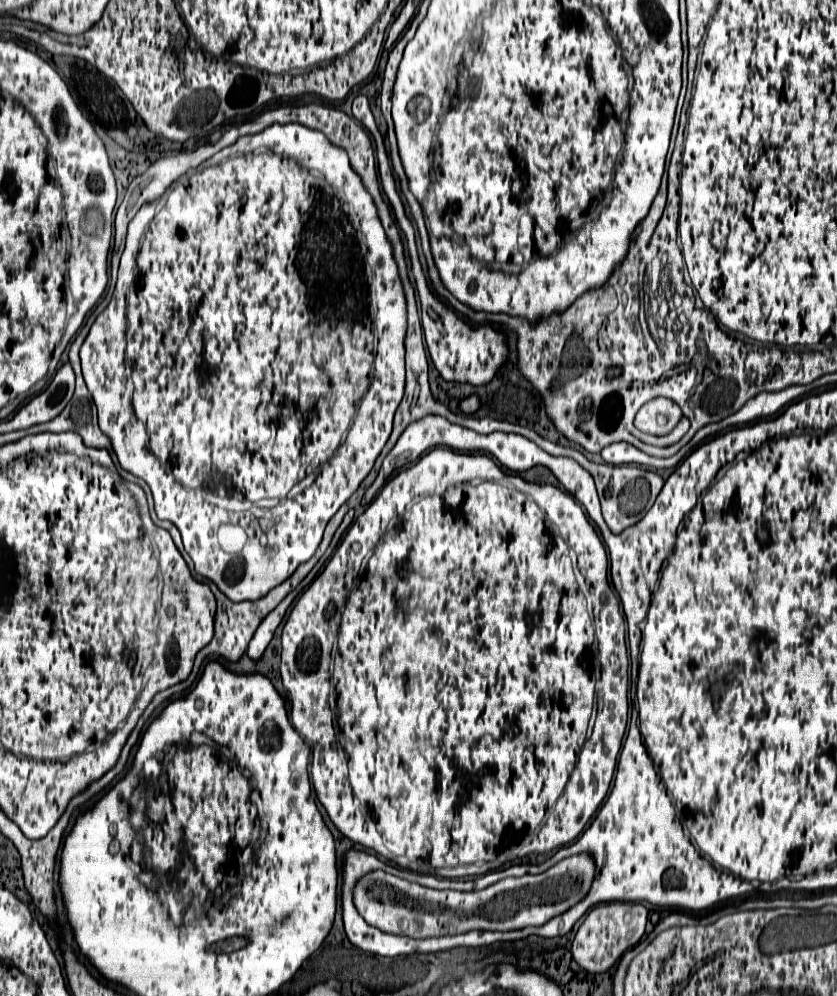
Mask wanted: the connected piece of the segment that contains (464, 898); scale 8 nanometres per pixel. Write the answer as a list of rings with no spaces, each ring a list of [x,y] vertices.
[[[572,856],[538,876],[506,878],[484,890],[456,892],[432,890],[408,880],[384,874],[380,870],[366,874],[354,890],[354,902],[362,918],[382,932],[430,938],[446,934],[462,934],[468,930],[518,930],[524,926],[540,926],[576,904],[594,878],[594,862],[588,856]]]

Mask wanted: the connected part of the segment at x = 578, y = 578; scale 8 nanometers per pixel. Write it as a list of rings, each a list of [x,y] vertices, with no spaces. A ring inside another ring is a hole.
[[[434,448],[434,450],[430,450],[430,452],[428,452],[428,454],[424,454],[424,456],[422,456],[422,458],[420,458],[420,460],[418,460],[418,462],[414,462],[414,464],[410,464],[410,466],[408,466],[408,468],[402,468],[402,470],[400,470],[400,472],[398,472],[398,474],[396,474],[396,476],[394,476],[394,478],[392,478],[392,480],[388,480],[388,482],[386,482],[386,484],[385,484],[385,485],[384,485],[384,487],[383,487],[383,488],[382,488],[382,490],[380,490],[380,492],[379,492],[379,494],[378,494],[378,496],[376,496],[376,498],[374,498],[374,502],[372,502],[372,504],[370,504],[370,506],[368,506],[368,508],[366,508],[366,510],[364,510],[364,512],[362,512],[362,514],[360,514],[360,516],[358,516],[358,518],[356,518],[356,520],[354,520],[354,524],[352,524],[352,526],[350,526],[350,530],[348,530],[348,534],[346,534],[346,536],[344,536],[344,540],[342,540],[342,544],[340,544],[340,546],[338,546],[338,550],[336,550],[336,554],[334,554],[334,556],[332,556],[332,558],[330,558],[330,562],[328,562],[328,564],[326,564],[326,568],[324,568],[324,570],[322,570],[322,574],[320,574],[320,576],[318,576],[318,578],[316,578],[316,580],[314,580],[314,582],[312,582],[312,584],[310,584],[310,586],[308,586],[308,588],[306,588],[306,592],[302,592],[302,596],[300,596],[300,598],[298,598],[298,600],[296,600],[296,604],[294,604],[294,608],[292,608],[292,612],[290,612],[290,616],[288,616],[288,620],[286,620],[286,624],[284,624],[284,630],[282,630],[282,634],[281,634],[281,644],[282,644],[282,652],[281,652],[281,663],[280,663],[280,674],[281,674],[281,678],[282,678],[282,682],[284,682],[284,690],[286,690],[286,694],[288,694],[288,702],[290,702],[290,722],[292,722],[292,726],[294,726],[294,728],[296,728],[296,732],[298,732],[298,734],[300,734],[300,736],[302,736],[302,738],[304,738],[304,740],[306,740],[306,742],[312,742],[312,762],[310,762],[310,776],[312,776],[312,784],[314,784],[314,790],[316,790],[316,794],[318,794],[318,800],[320,800],[320,802],[322,802],[322,806],[324,806],[324,808],[326,808],[326,812],[328,812],[328,816],[330,816],[330,820],[332,820],[332,822],[334,822],[334,826],[336,826],[336,828],[338,828],[338,830],[340,830],[340,832],[342,832],[342,834],[344,834],[344,836],[346,836],[346,838],[350,838],[350,840],[352,840],[352,842],[354,842],[354,844],[360,844],[360,846],[364,846],[364,848],[370,848],[370,850],[374,850],[374,852],[376,852],[376,854],[380,854],[380,856],[383,856],[383,857],[384,857],[384,858],[386,858],[386,860],[388,860],[388,861],[391,861],[391,862],[393,862],[393,863],[395,863],[395,864],[396,864],[396,865],[398,865],[398,866],[400,866],[400,867],[401,867],[401,868],[405,868],[405,869],[409,869],[409,870],[412,870],[412,871],[415,871],[415,872],[418,872],[418,873],[424,873],[424,874],[430,874],[430,875],[434,875],[434,876],[438,876],[438,877],[440,877],[440,878],[474,878],[474,877],[478,877],[478,876],[482,876],[482,874],[486,874],[486,873],[487,873],[487,872],[490,872],[490,871],[493,871],[493,870],[496,870],[496,869],[499,869],[499,868],[501,868],[501,867],[502,867],[502,866],[503,866],[503,865],[504,865],[504,864],[506,864],[506,862],[510,862],[510,860],[514,860],[514,859],[516,859],[516,858],[518,858],[518,859],[521,859],[521,858],[523,858],[523,857],[525,857],[525,856],[527,856],[527,855],[529,855],[529,854],[532,854],[532,853],[537,853],[537,854],[544,854],[544,853],[545,853],[545,852],[552,852],[552,850],[556,850],[556,848],[562,848],[562,844],[570,844],[570,842],[572,842],[572,838],[574,838],[574,836],[578,836],[578,834],[580,834],[580,832],[582,832],[582,830],[584,830],[584,828],[586,828],[586,824],[588,824],[588,822],[590,822],[590,818],[592,818],[592,814],[595,814],[595,813],[596,813],[596,812],[597,812],[597,811],[598,811],[598,809],[599,809],[599,808],[598,808],[598,807],[599,807],[599,806],[601,806],[601,805],[602,805],[602,803],[603,803],[603,802],[604,802],[604,800],[605,800],[605,798],[606,798],[606,796],[607,796],[607,794],[608,794],[608,792],[609,792],[609,789],[610,789],[610,782],[612,782],[612,774],[614,774],[614,770],[616,770],[616,760],[618,760],[618,752],[620,752],[620,751],[621,751],[621,748],[622,748],[622,743],[623,743],[623,738],[624,738],[624,734],[625,734],[625,732],[626,732],[626,727],[627,727],[627,722],[628,722],[628,708],[629,708],[629,704],[628,704],[628,698],[627,698],[627,692],[628,692],[628,648],[627,648],[627,644],[626,644],[626,639],[625,639],[625,638],[626,638],[626,622],[625,622],[625,618],[624,618],[624,615],[623,615],[623,613],[622,613],[622,612],[621,612],[621,608],[620,608],[620,600],[619,600],[619,597],[618,597],[618,595],[617,595],[617,593],[616,593],[616,592],[615,592],[615,591],[614,591],[614,589],[613,589],[613,588],[612,588],[612,586],[611,586],[611,585],[610,585],[610,582],[609,582],[609,578],[608,578],[608,569],[609,569],[609,561],[608,561],[608,558],[606,558],[606,550],[604,550],[604,544],[602,544],[602,540],[600,540],[600,538],[598,538],[598,534],[596,534],[596,530],[594,530],[594,526],[592,526],[592,524],[590,524],[590,522],[588,522],[588,518],[586,518],[586,514],[584,514],[584,510],[582,510],[582,508],[580,508],[580,504],[578,504],[578,502],[576,502],[576,500],[574,500],[574,498],[572,498],[572,496],[570,496],[570,494],[566,494],[566,492],[562,492],[562,490],[560,490],[560,488],[554,488],[554,486],[534,486],[534,484],[526,484],[526,482],[524,482],[524,480],[522,480],[522,478],[518,478],[518,475],[508,475],[508,474],[506,474],[506,473],[507,473],[507,472],[505,472],[505,471],[504,471],[504,470],[503,470],[503,469],[502,469],[502,468],[501,468],[501,467],[500,467],[500,466],[498,466],[498,464],[497,464],[497,463],[496,463],[496,462],[495,462],[495,461],[494,461],[494,460],[493,460],[493,459],[491,459],[491,458],[492,458],[492,457],[490,457],[490,456],[488,456],[488,455],[484,455],[484,454],[462,454],[462,452],[454,452],[454,450],[450,450],[450,448]],[[368,552],[372,552],[372,556],[370,556],[370,558],[368,558],[368,566],[366,566],[366,572],[364,572],[364,574],[362,574],[362,578],[360,578],[360,582],[358,582],[358,586],[352,586],[352,594],[350,594],[350,586],[348,586],[348,582],[354,582],[354,578],[356,578],[356,576],[358,576],[358,570],[360,570],[360,564],[362,564],[362,560],[364,560],[364,556],[366,556],[366,554],[368,554]],[[335,642],[337,642],[337,646],[338,646],[338,652],[337,652],[337,654],[335,654],[335,655],[336,655],[336,656],[335,656],[335,657],[334,657],[334,658],[333,658],[333,657],[332,657],[332,649],[333,649],[333,647],[332,647],[332,644],[334,644],[334,643],[335,643]],[[594,649],[600,649],[600,664],[602,664],[602,674],[600,674],[600,686],[598,686],[598,690],[596,690],[596,680],[598,680],[598,678],[596,678],[596,676],[598,676],[598,670],[596,670],[596,664],[598,664],[598,658],[596,658],[596,656],[594,656]],[[330,688],[331,688],[331,690],[332,690],[332,689],[333,689],[333,690],[334,690],[334,694],[336,694],[336,711],[333,711],[333,712],[334,712],[334,714],[332,714],[332,708],[330,708],[330,702],[328,702],[328,694],[330,694],[330,692],[331,692],[331,690],[330,690]],[[595,690],[596,690],[596,706],[598,706],[598,708],[596,708],[596,724],[594,724],[594,728],[592,728],[592,736],[590,736],[590,738],[586,738],[586,730],[588,730],[588,722],[590,722],[590,712],[592,712],[592,708],[594,708],[594,704],[595,704]]]

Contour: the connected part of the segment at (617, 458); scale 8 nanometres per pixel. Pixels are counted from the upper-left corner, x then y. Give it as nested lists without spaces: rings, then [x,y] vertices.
[[[698,432],[678,454],[674,454],[672,458],[654,458],[654,456],[648,456],[644,452],[640,452],[638,448],[634,448],[632,444],[610,444],[606,446],[600,456],[604,458],[606,464],[634,464],[634,466],[644,466],[644,468],[654,468],[654,470],[660,470],[660,468],[674,468],[678,466],[678,462],[690,452],[694,450],[702,440],[704,440],[704,432]]]

